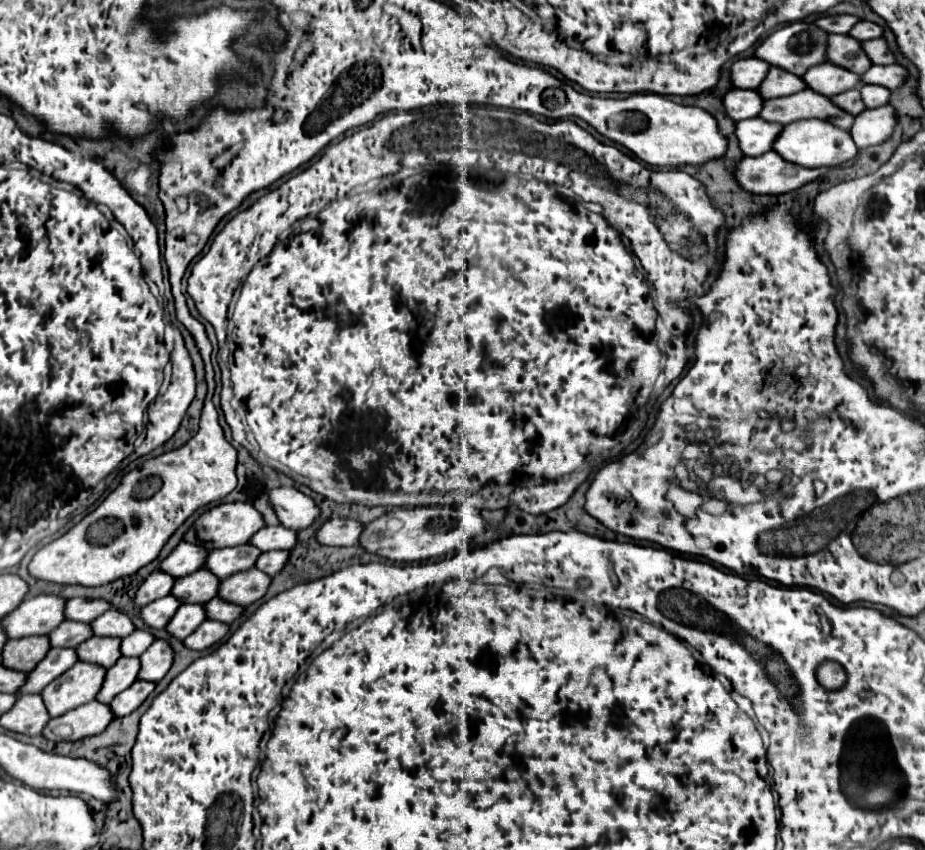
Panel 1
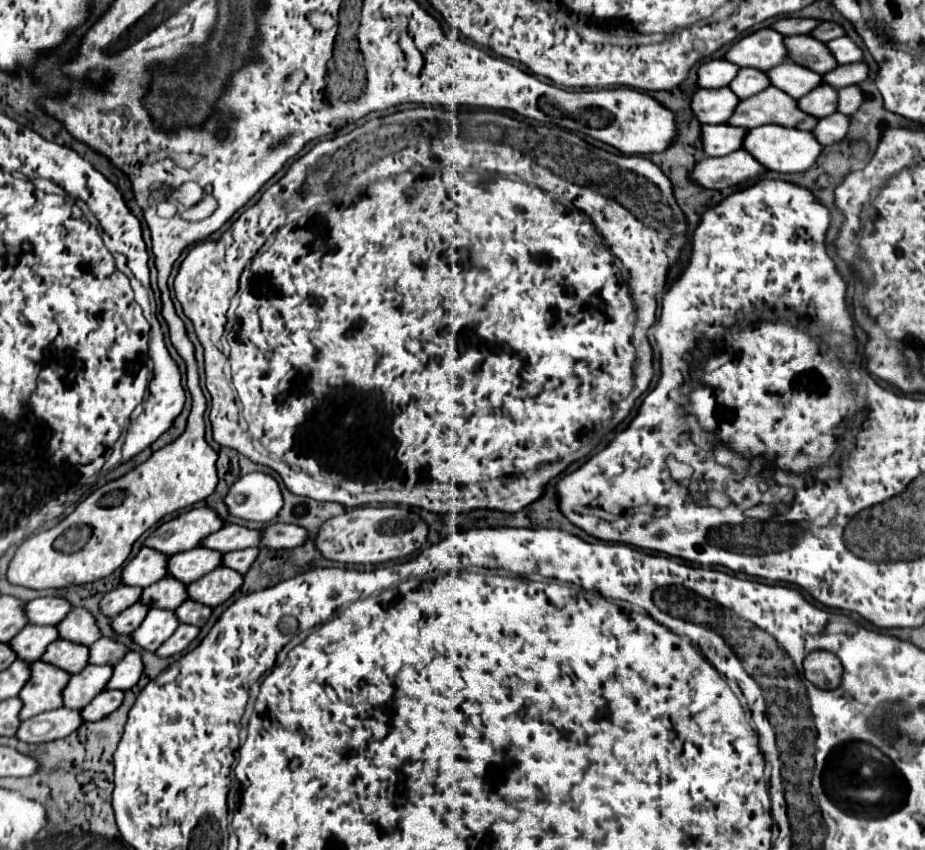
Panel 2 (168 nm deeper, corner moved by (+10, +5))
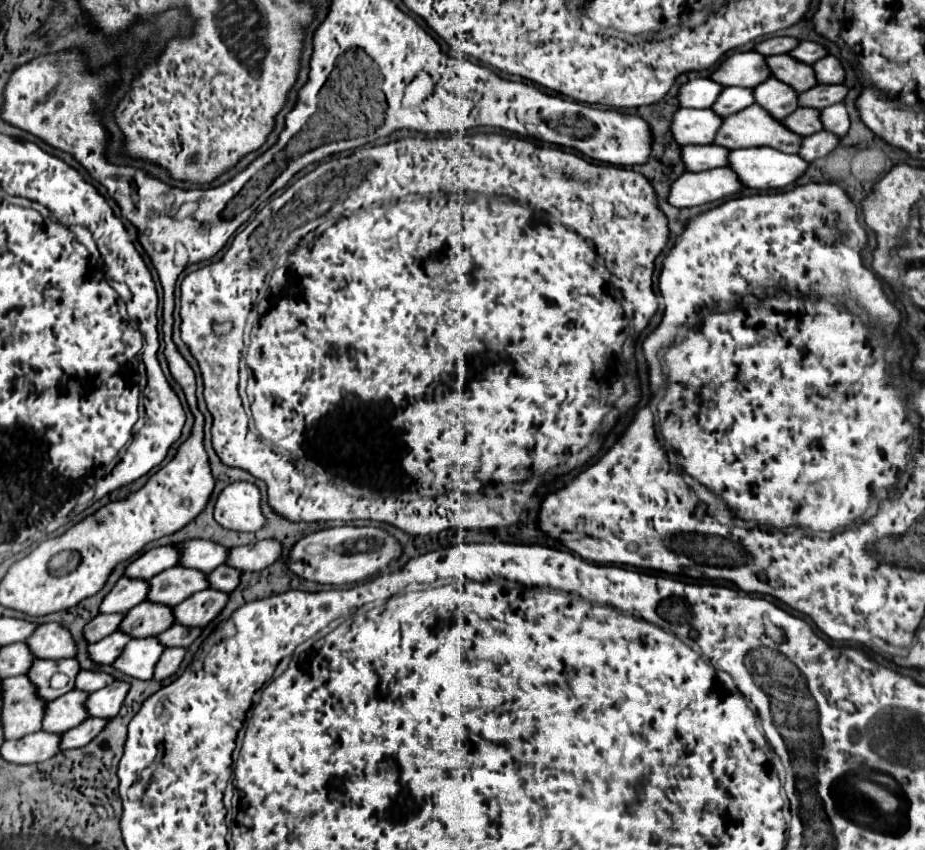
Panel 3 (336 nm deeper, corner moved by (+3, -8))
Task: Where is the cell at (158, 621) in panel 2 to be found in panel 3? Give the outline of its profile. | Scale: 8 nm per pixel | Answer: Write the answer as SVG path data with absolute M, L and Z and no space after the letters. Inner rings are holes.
M139 638L129 640L123 654L113 662L113 668L125 676L137 678L137 680L151 680L153 668L163 654L163 646L157 638Z

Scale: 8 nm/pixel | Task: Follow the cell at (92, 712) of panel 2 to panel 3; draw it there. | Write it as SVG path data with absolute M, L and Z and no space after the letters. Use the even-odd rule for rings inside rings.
M87 718L85 722L81 722L77 728L69 730L67 734L63 734L63 744L61 750L71 750L71 748L81 748L85 744L89 744L107 724L107 720L101 718Z

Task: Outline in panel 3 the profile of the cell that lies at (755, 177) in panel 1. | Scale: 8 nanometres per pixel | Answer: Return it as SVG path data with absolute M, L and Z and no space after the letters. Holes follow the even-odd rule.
M731 168L683 172L683 176L679 176L675 184L671 184L669 202L675 208L691 208L733 196L741 192L741 188L743 186L739 184Z

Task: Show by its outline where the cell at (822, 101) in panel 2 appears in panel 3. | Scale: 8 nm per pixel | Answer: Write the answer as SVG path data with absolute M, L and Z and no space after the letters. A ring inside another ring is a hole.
M797 108L783 120L783 126L803 138L823 130L823 124L819 124L819 110L815 108Z

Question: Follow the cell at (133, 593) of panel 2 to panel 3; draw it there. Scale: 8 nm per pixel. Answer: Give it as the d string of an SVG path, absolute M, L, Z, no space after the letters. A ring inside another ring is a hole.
M99 614L91 622L85 624L83 638L89 644L97 642L97 640L103 640L105 636L109 636L109 634L113 634L117 630L121 620L123 620L123 616L119 616L119 614Z

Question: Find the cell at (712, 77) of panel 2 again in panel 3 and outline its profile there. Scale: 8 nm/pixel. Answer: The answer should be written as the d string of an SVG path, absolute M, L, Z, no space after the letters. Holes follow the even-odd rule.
M697 78L697 80L685 82L679 88L677 100L679 100L681 108L711 108L721 90L723 90L723 86L715 84L713 80Z

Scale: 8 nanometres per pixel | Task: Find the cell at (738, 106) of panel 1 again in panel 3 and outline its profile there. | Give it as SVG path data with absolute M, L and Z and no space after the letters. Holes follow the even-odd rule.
M679 108L675 120L671 120L671 136L677 144L711 144L715 132L721 126L721 118L713 110L693 110Z

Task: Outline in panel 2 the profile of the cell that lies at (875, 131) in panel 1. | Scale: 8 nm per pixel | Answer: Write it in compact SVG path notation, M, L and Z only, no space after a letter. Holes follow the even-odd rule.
M834 113L818 121L814 135L822 145L834 145L848 135L848 127L850 127L850 117Z

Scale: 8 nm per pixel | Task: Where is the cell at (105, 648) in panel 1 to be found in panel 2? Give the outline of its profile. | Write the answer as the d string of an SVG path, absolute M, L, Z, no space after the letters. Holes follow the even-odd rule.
M56 639L48 645L42 661L62 667L68 673L80 673L88 665L88 647L66 639Z

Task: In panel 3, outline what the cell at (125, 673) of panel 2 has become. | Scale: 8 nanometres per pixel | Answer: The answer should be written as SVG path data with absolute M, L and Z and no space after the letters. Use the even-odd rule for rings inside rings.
M115 680L113 684L101 688L99 692L89 694L85 700L85 710L91 718L113 718L119 712L127 692L129 684Z

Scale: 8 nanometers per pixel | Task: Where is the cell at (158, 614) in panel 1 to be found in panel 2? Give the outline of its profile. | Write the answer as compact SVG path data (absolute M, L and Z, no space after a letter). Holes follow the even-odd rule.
M134 603L132 607L128 607L126 611L122 611L120 615L114 617L112 627L116 633L132 633L136 631L136 627L140 627L140 623L144 621L144 615L150 611L150 607L146 603Z

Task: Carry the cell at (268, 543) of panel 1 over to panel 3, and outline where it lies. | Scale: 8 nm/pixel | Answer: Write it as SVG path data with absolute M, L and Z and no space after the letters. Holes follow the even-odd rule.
M185 540L175 544L179 550L179 566L195 568L201 572L211 572L227 560L227 548L211 540Z

